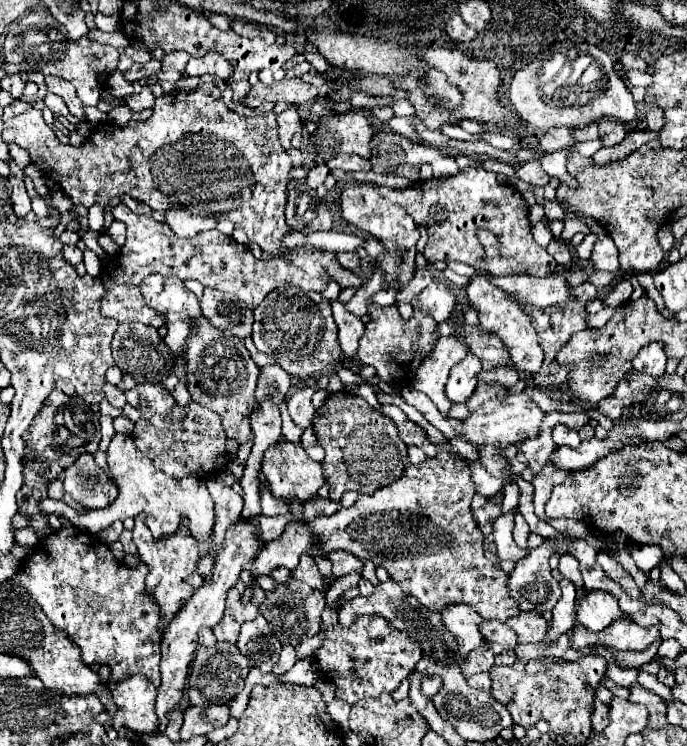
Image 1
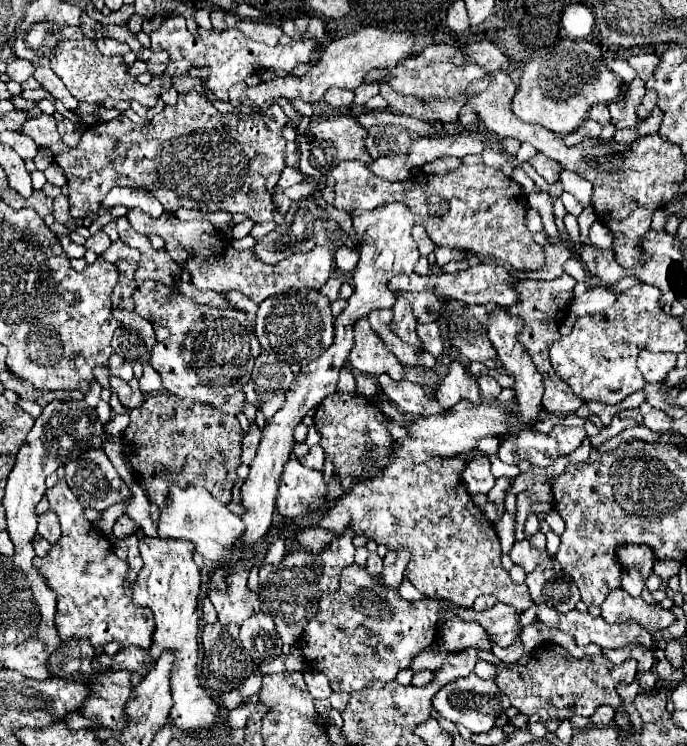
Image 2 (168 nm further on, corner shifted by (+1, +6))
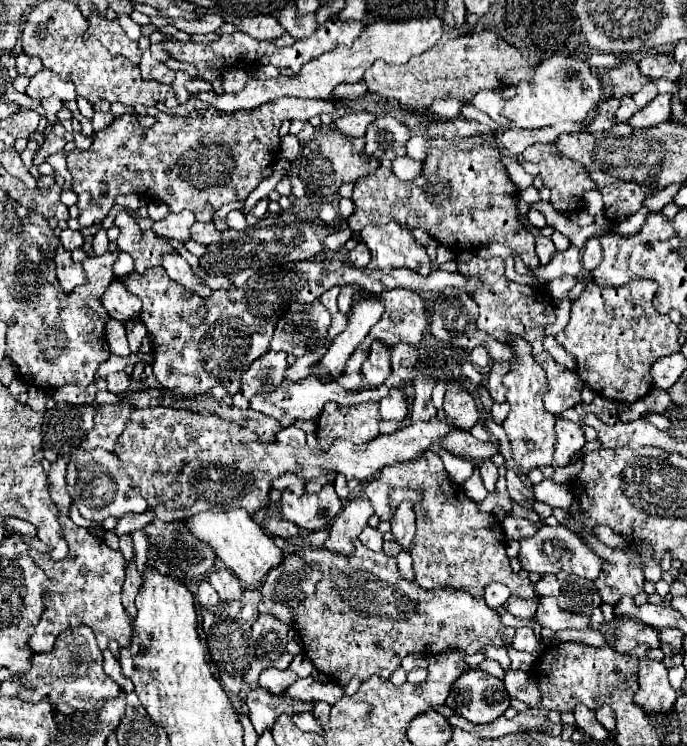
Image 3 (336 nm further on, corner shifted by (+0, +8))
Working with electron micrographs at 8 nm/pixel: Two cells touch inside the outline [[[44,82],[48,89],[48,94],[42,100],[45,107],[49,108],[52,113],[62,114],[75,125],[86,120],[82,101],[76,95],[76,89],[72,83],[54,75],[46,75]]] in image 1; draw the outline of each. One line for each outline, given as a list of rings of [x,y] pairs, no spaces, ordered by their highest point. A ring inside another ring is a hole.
[[[46,75],[44,82],[46,82],[48,93],[55,94],[64,100],[66,106],[68,106],[68,110],[70,110],[73,116],[77,118],[84,117],[82,101],[79,100],[78,95],[76,95],[76,89],[72,83],[54,75]]]
[[[49,92],[42,101],[45,103],[45,107],[49,108],[52,113],[62,114],[63,117],[75,125],[86,120],[85,117],[77,118],[73,116],[72,113],[70,113],[70,110],[68,110],[68,106],[66,106],[64,100],[55,94]]]

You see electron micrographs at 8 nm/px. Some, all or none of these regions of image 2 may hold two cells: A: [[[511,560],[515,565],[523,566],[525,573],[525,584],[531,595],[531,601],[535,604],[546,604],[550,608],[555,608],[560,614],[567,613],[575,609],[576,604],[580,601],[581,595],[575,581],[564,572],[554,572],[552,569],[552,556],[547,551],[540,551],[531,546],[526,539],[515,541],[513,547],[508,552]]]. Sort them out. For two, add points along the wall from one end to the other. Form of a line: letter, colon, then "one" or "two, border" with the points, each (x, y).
A: two, border (551, 569), (540, 564), (526, 573)

